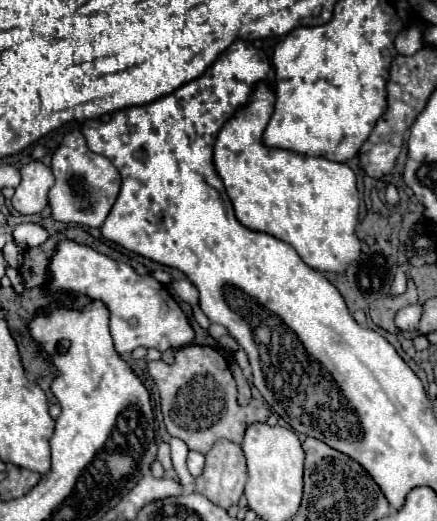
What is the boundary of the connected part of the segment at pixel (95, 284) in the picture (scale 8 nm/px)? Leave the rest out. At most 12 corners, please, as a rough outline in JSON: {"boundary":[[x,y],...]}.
{"boundary":[[61,241],[49,291],[101,299],[119,353],[193,343],[167,289]]}

